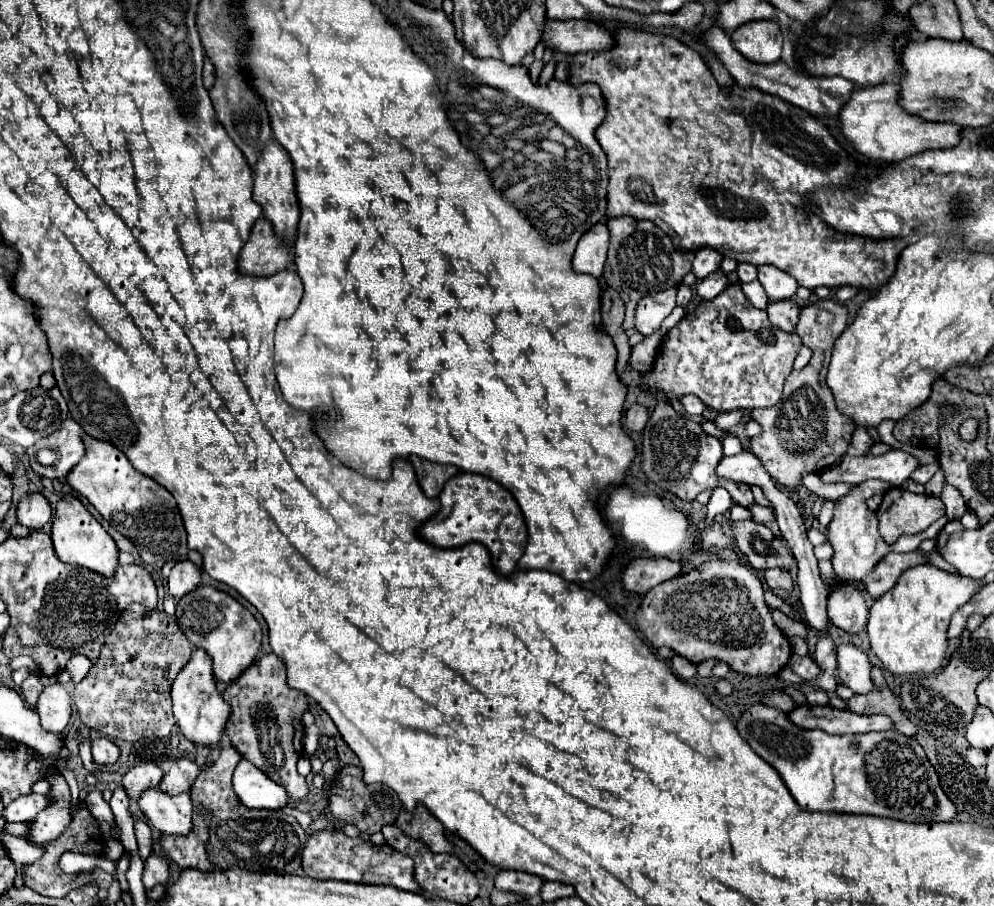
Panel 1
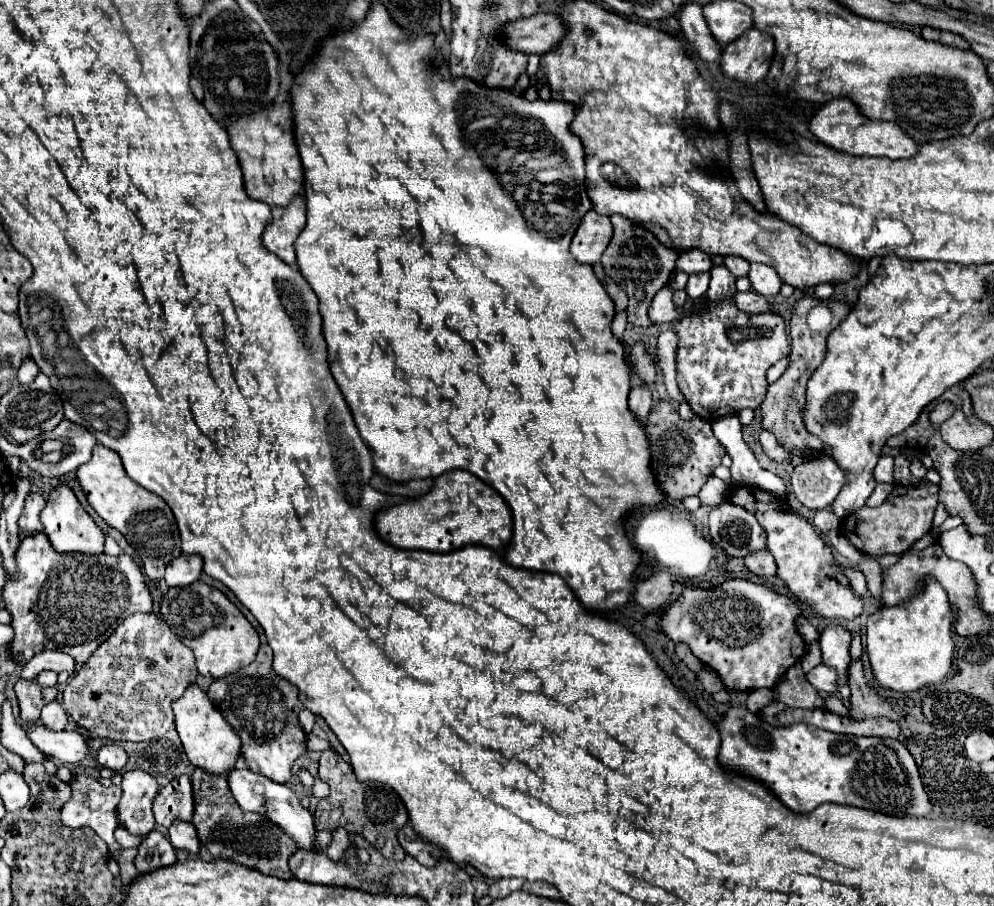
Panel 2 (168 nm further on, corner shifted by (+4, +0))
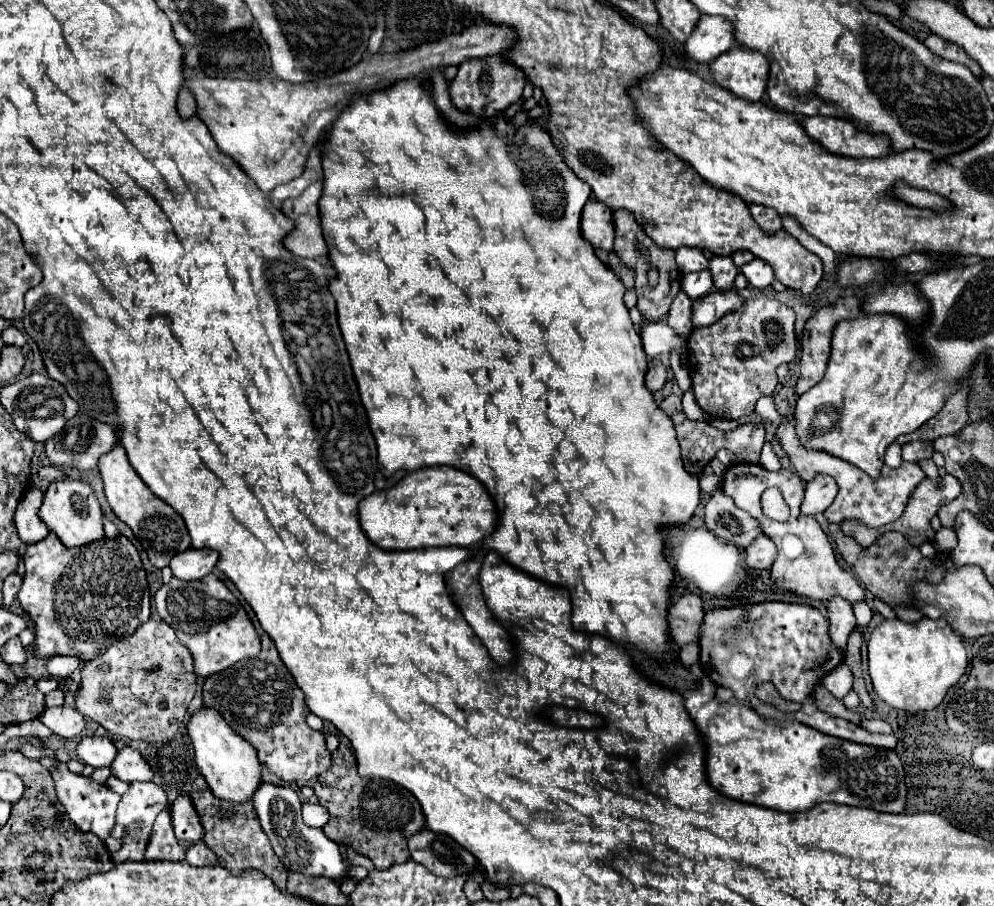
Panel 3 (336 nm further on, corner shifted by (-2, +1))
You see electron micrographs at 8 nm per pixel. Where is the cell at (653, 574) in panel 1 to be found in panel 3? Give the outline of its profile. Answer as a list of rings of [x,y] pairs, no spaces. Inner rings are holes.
[[[686,593],[678,599],[672,599],[668,623],[670,623],[670,635],[680,647],[688,643],[698,643],[704,613],[706,609],[698,595]]]

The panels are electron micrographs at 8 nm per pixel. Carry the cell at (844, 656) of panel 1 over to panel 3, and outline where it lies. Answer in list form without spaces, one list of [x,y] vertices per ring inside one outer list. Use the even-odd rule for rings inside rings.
[[[834,595],[826,603],[826,611],[828,611],[828,621],[830,621],[830,637],[832,637],[834,645],[840,647],[844,653],[846,651],[846,639],[848,639],[850,631],[856,627],[852,605],[846,599]]]

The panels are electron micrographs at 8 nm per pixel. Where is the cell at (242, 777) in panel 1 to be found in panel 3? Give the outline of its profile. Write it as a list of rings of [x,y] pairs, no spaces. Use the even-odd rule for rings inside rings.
[[[262,783],[254,795],[254,809],[260,817],[262,829],[268,835],[274,853],[290,873],[302,873],[308,877],[328,877],[336,883],[342,883],[344,879],[354,879],[360,883],[368,871],[364,867],[346,867],[340,855],[338,843],[328,839],[322,829],[314,829],[304,825],[300,815],[300,797],[290,787],[280,787],[272,783]]]

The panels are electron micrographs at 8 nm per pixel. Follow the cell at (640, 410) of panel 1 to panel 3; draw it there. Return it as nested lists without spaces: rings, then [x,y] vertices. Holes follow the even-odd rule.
[[[652,361],[650,369],[646,373],[646,385],[648,385],[648,389],[652,389],[652,393],[656,393],[658,389],[662,389],[662,385],[666,383],[666,375],[668,375],[666,365],[662,361]]]

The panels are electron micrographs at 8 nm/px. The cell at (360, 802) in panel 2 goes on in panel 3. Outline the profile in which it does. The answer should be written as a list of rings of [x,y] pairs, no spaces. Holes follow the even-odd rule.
[[[340,745],[332,753],[332,767],[320,775],[314,793],[320,799],[320,805],[330,813],[324,833],[336,843],[348,845],[366,855],[376,869],[388,869],[396,863],[408,861],[408,837],[426,827],[418,799],[394,781],[360,777],[356,771],[356,757],[346,745]]]

